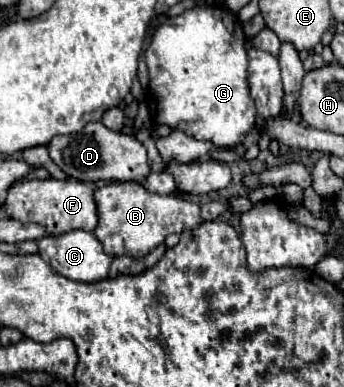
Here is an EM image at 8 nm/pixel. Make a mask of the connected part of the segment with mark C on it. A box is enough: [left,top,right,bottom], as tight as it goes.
[37,229,111,283]

